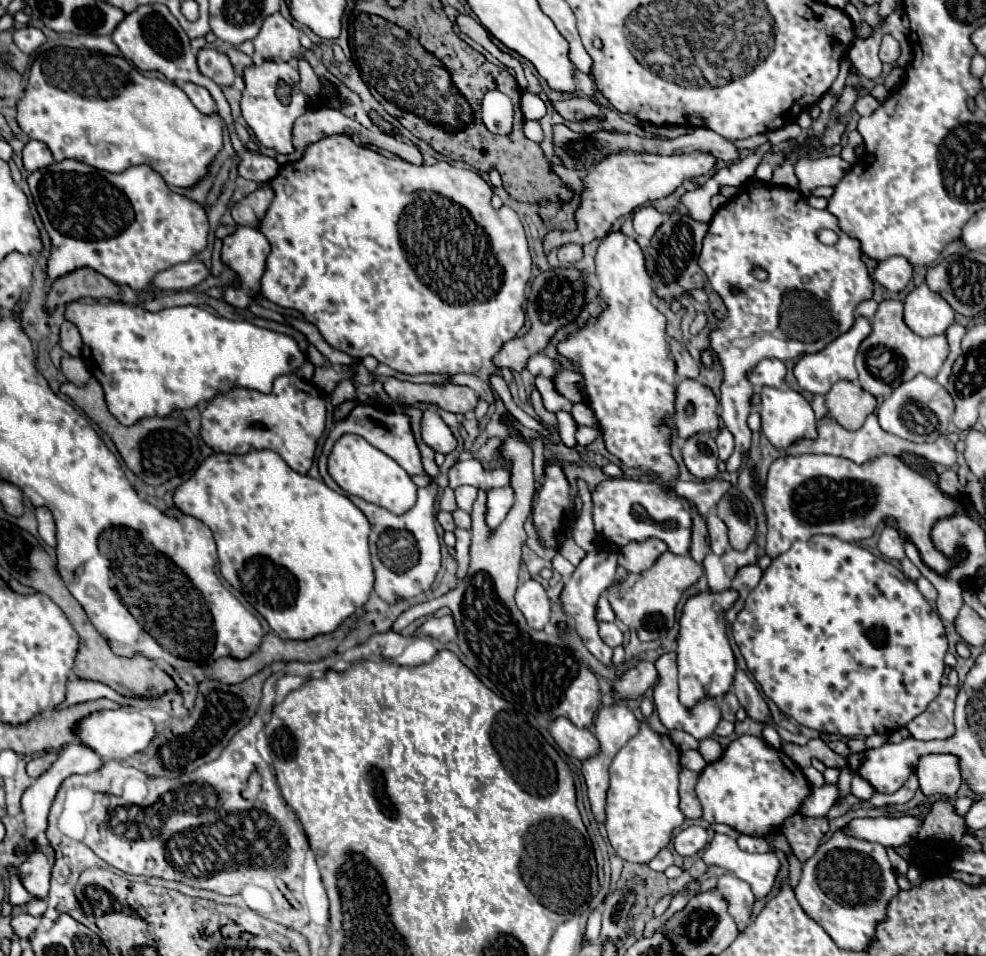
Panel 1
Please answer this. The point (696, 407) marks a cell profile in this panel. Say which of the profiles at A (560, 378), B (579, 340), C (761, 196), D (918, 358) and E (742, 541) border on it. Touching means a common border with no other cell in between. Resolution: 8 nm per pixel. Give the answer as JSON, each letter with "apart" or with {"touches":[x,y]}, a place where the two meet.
{"A":"apart","B":{"touches":[674,407]},"C":{"touches":[718,407]},"D":"apart","E":"apart"}

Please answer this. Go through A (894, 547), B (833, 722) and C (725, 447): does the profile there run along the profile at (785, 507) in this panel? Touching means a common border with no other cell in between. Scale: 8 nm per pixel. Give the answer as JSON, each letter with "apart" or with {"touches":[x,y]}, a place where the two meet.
{"A":{"touches":[900,532]},"B":{"touches":[815,535]},"C":"apart"}

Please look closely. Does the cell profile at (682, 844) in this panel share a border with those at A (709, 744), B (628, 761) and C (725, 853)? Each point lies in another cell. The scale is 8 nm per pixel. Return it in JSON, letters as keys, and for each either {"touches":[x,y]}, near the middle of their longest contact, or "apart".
{"A":"apart","B":{"touches":[677,831]},"C":{"touches":[705,847]}}

